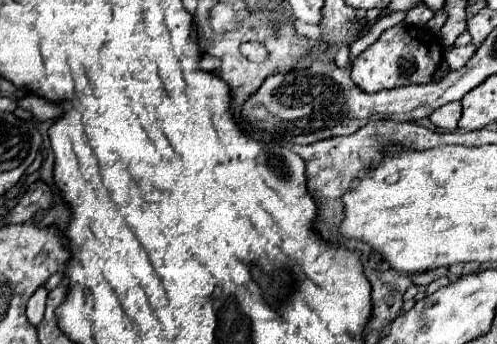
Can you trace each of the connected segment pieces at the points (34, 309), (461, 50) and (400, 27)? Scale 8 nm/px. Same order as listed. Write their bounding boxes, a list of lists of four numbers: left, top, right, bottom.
[[26,285,48,325],[446,43,476,69],[352,23,442,93]]

